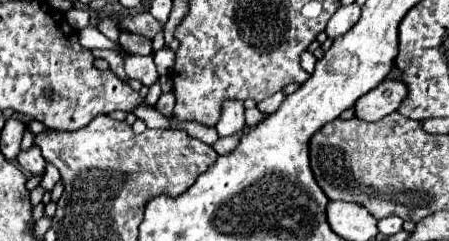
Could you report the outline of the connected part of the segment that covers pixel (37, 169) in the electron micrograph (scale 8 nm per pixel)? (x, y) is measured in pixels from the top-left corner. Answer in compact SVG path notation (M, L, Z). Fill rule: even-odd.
M31 147L31 149L25 151L25 153L19 153L17 161L19 161L19 165L21 165L23 169L27 169L31 175L43 175L43 171L45 171L45 159L43 159L43 155L39 153L37 147Z

